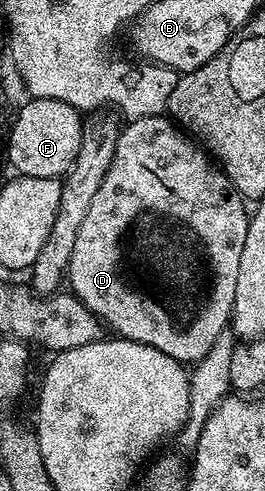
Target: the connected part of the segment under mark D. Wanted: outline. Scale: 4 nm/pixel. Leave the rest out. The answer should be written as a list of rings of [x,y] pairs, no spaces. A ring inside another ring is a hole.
[[[166,115],[137,118],[119,133],[117,150],[113,150],[113,162],[105,174],[105,182],[101,182],[97,195],[93,197],[89,214],[85,214],[85,222],[81,222],[81,231],[77,234],[67,267],[66,283],[73,295],[99,319],[100,324],[115,331],[112,333],[118,339],[143,343],[161,350],[184,366],[194,366],[209,354],[209,350],[213,350],[217,334],[221,334],[221,330],[228,328],[231,323],[231,311],[237,294],[237,270],[241,267],[241,249],[245,247],[248,219],[249,208],[239,191],[229,182],[222,167],[216,166],[212,157],[190,135],[180,131]]]

